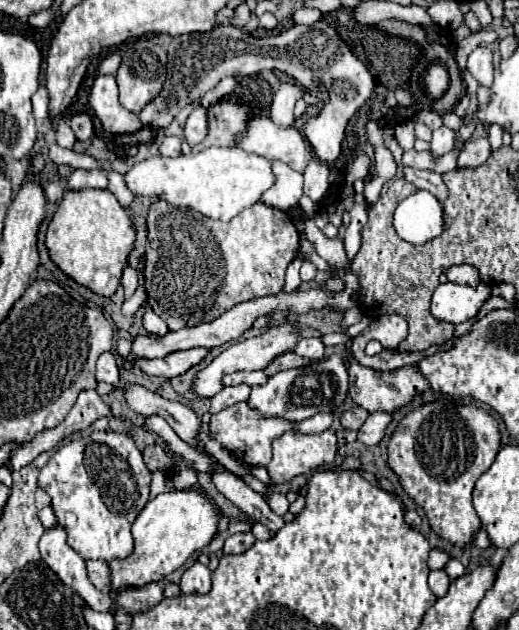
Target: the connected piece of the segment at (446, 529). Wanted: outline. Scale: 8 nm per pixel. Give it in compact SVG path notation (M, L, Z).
M436 399L412 409L396 425L388 443L388 467L398 475L406 495L424 509L432 531L464 549L482 527L472 507L474 485L490 469L500 447L500 425L488 411Z

